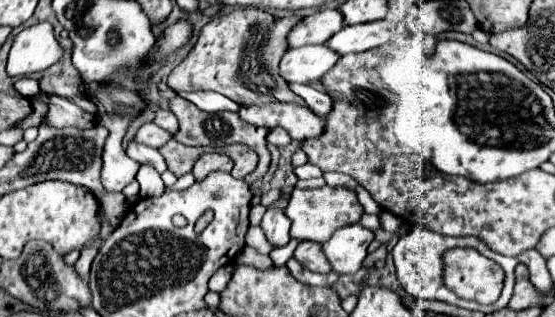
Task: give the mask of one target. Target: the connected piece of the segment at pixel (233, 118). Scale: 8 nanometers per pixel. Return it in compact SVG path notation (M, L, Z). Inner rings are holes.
M174 96L172 100L170 100L170 110L174 112L174 116L178 118L178 122L180 122L180 128L178 128L178 132L176 132L176 140L180 142L180 144L186 144L186 146L190 146L190 138L194 140L194 144L196 146L228 146L228 144L246 144L248 148L252 148L256 154L258 154L258 158L260 158L260 162L258 162L258 172L256 172L256 180L260 180L266 172L268 172L268 168L270 168L270 152L268 152L268 148L266 148L266 136L268 136L268 128L258 128L258 126L252 126L252 124L246 124L244 120L240 120L238 118L238 114L234 114L234 112L214 112L214 114L208 114L208 112L202 112L202 110L198 110L192 102L188 102L188 100L184 100L184 98L180 98L180 96Z

